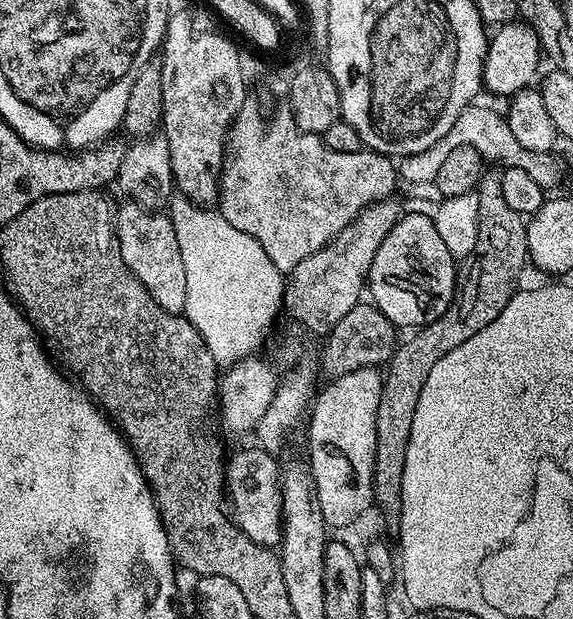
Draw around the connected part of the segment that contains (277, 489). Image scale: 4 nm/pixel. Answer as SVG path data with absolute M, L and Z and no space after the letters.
M258 448L262 450L238 450L233 455L229 455L226 464L226 498L228 499L229 509L232 511L234 522L244 532L244 536L248 536L248 540L252 540L261 546L269 546L271 548L277 547L282 540L282 483L280 481L280 463L273 458L271 451L266 448Z

